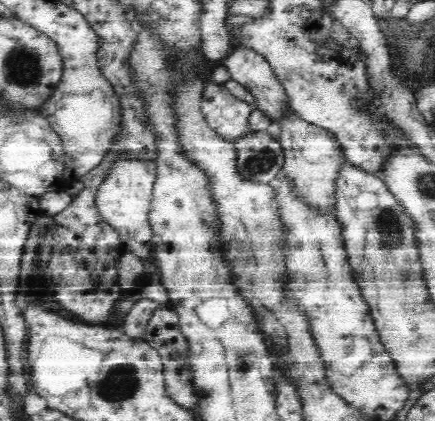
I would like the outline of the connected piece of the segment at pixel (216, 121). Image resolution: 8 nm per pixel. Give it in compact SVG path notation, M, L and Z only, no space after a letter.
M210 81L205 86L202 108L209 125L232 141L250 132L252 104L236 98L222 84Z

